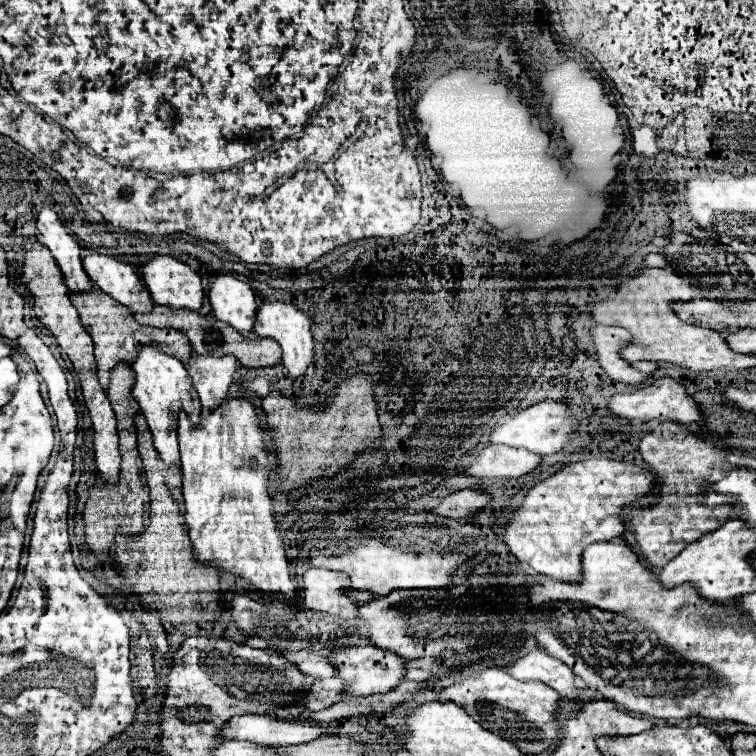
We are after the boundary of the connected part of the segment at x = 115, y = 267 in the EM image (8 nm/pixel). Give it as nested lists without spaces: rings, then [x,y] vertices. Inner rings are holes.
[[[89,253],[83,257],[83,269],[101,291],[127,305],[131,313],[145,313],[151,309],[151,295],[147,293],[139,271],[131,263],[117,261],[115,257],[99,253]]]

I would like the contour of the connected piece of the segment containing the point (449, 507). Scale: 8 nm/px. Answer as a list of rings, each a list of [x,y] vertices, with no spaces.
[[[463,489],[463,491],[455,491],[445,495],[439,505],[435,509],[431,509],[429,513],[433,515],[441,515],[441,517],[451,517],[451,519],[465,519],[471,513],[475,513],[477,509],[485,509],[489,503],[489,497],[481,491],[475,489]]]

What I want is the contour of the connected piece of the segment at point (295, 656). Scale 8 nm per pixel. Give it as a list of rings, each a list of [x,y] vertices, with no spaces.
[[[285,651],[283,653],[285,659],[289,659],[291,663],[295,663],[295,667],[303,673],[303,675],[313,675],[313,677],[333,677],[333,665],[323,659],[321,655],[317,655],[315,651],[299,651],[299,653],[291,653]]]

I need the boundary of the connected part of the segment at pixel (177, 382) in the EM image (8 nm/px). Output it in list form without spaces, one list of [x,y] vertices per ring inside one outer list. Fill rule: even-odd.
[[[143,345],[137,353],[137,359],[131,363],[131,369],[135,371],[135,385],[133,385],[133,397],[137,399],[141,413],[147,419],[147,425],[153,433],[155,449],[159,451],[161,459],[165,463],[179,463],[179,451],[177,451],[177,415],[183,409],[189,413],[189,417],[199,423],[201,405],[197,399],[197,393],[191,385],[191,379],[187,371],[183,369],[183,363],[179,363],[175,357],[161,353],[153,345]]]

